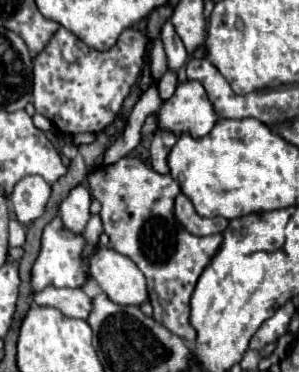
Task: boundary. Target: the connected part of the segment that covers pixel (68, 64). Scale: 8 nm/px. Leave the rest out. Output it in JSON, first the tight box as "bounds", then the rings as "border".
{"bounds":[34,28,152,134],"border":[[[60,28],[34,60],[34,108],[64,134],[100,132],[114,122],[134,84],[142,82],[144,88],[150,86],[152,78],[144,56],[146,36],[134,28],[124,30],[118,44],[108,52],[98,52],[70,30]]]}

